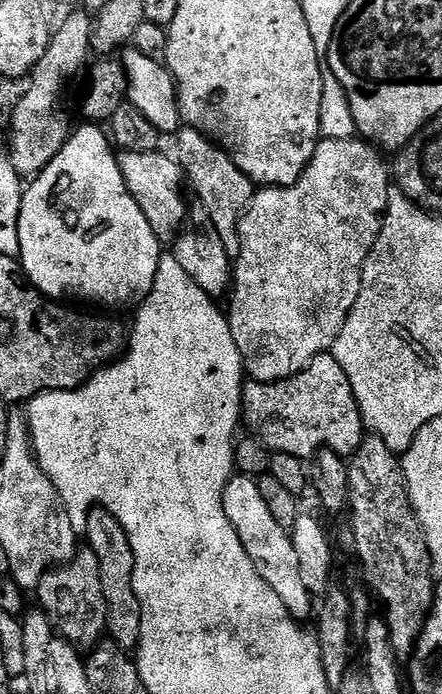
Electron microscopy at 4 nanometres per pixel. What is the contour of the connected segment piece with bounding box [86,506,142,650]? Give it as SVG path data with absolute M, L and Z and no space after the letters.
M95 507L88 514L87 547L98 558L98 578L102 580L102 598L106 598L106 632L111 643L125 650L135 649L142 630L142 606L134 594L134 550L126 538L126 530L102 507Z

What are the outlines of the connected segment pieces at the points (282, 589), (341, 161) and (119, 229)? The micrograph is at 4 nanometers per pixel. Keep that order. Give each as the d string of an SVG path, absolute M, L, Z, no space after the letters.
M233 475L224 488L222 503L226 510L226 518L230 518L230 526L242 538L242 546L246 554L256 564L258 574L278 594L282 606L297 621L304 622L308 615L313 615L314 597L302 586L302 574L298 574L298 553L294 550L290 532L278 526L262 498L257 481L250 476Z
M328 138L321 139L320 143L316 145L311 162L308 163L306 171L298 178L296 184L291 184L288 188L265 188L261 187L259 191L253 195L248 207L244 209L244 214L240 218L240 252L234 258L234 287L231 289L230 297L232 301L229 302L228 308L226 304L226 315L228 317L228 325L234 334L234 342L238 346L238 350L244 359L244 371L251 379L261 380L267 384L272 384L275 380L285 380L294 374L301 372L315 356L323 356L331 349L333 342L338 338L338 334L342 330L342 326L346 322L346 318L350 314L350 310L354 310L354 302L358 302L358 294L362 290L362 274L364 273L364 263L370 254L370 250L374 246L374 242L378 238L378 234L384 225L384 212L388 209L388 190L390 187L390 168L384 160L379 156L381 153L369 141L363 138L355 138L356 140L328 140Z
M84 126L69 135L62 150L25 187L18 218L19 262L25 276L38 291L57 302L89 300L116 308L119 304L143 304L158 274L162 242L150 230L146 214L126 190L120 161L107 135L99 136L95 127Z

